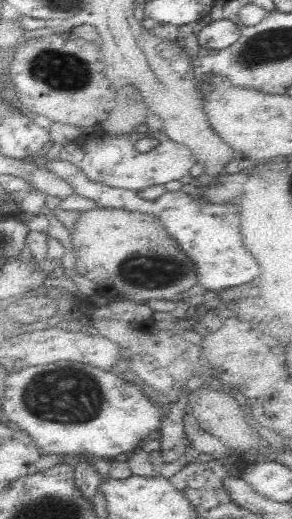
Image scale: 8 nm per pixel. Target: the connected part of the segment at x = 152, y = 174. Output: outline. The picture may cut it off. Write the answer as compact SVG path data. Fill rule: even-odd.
M149 129L146 132L89 138L80 144L71 141L63 145L59 154L59 159L79 167L90 182L137 193L151 186L187 180L189 170L199 161L189 147L169 139L163 130L151 131ZM139 136L157 139L159 144L149 152L139 152L135 149L135 139Z

